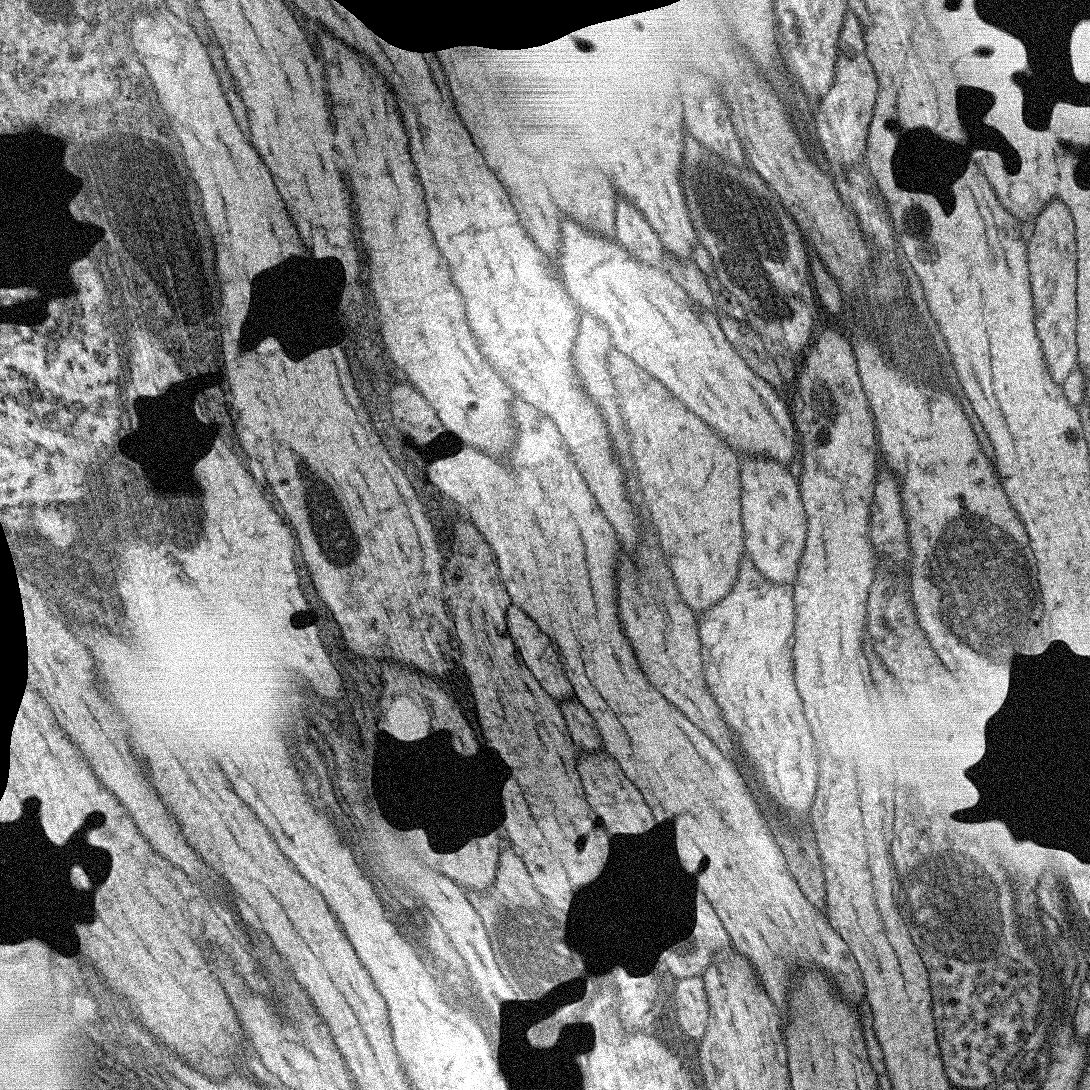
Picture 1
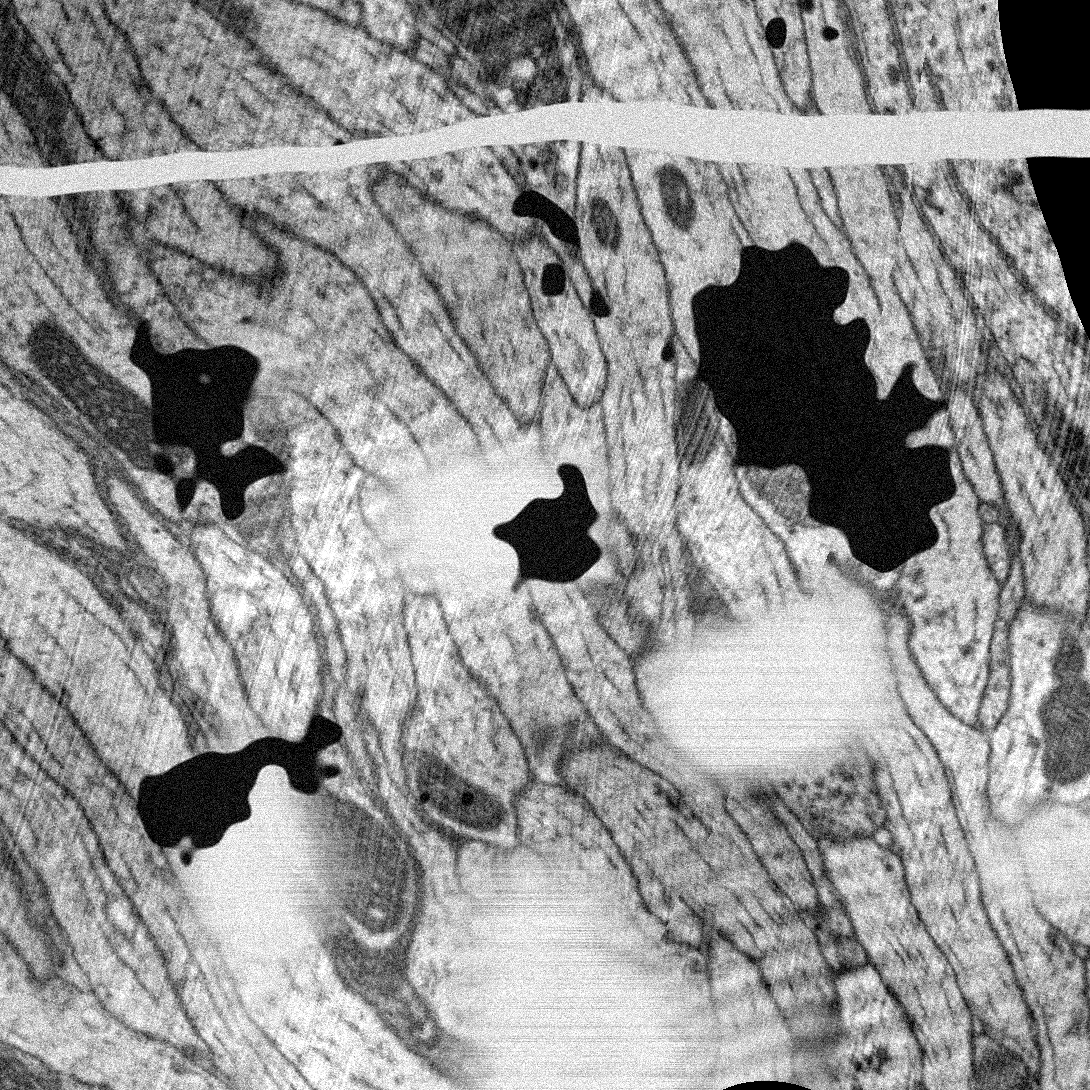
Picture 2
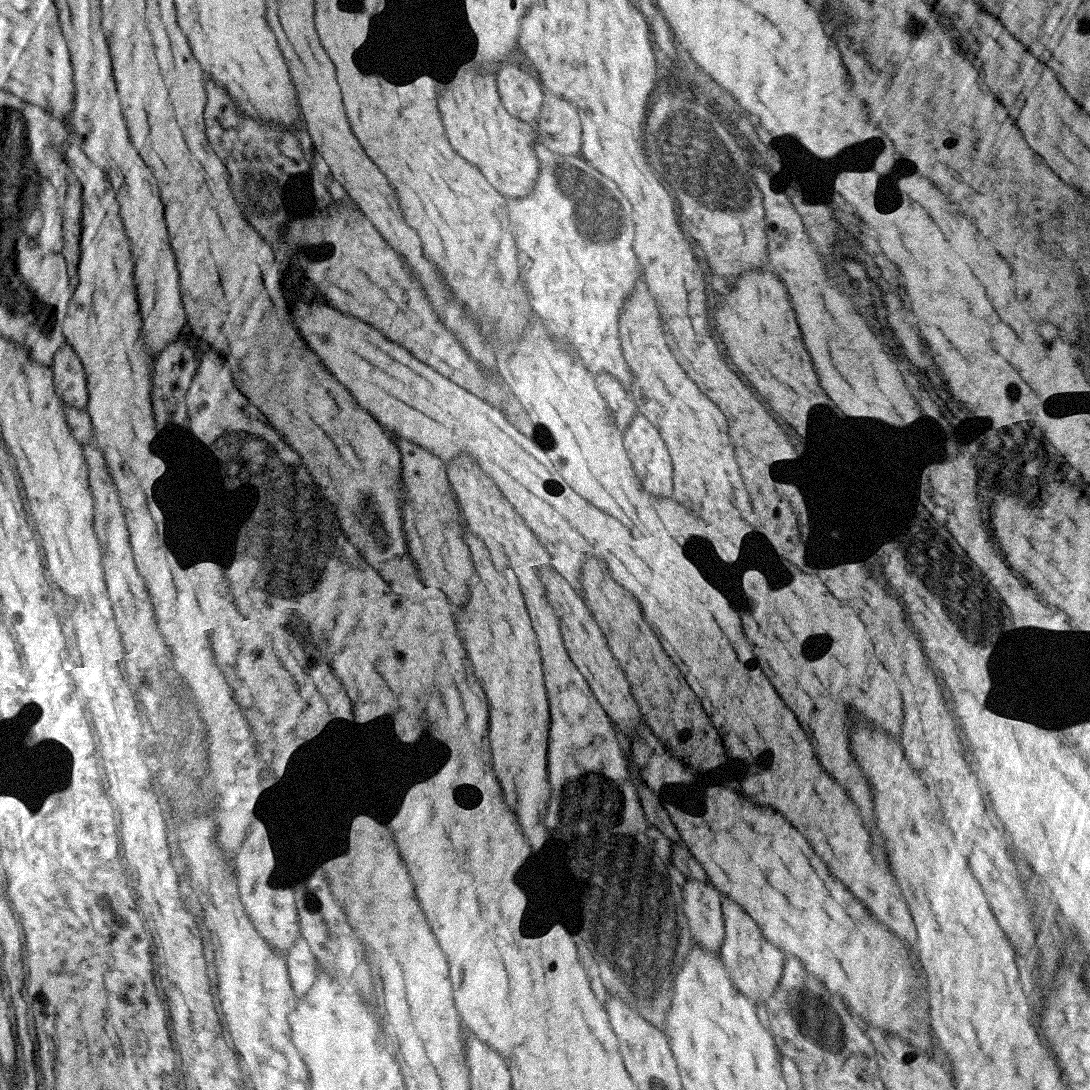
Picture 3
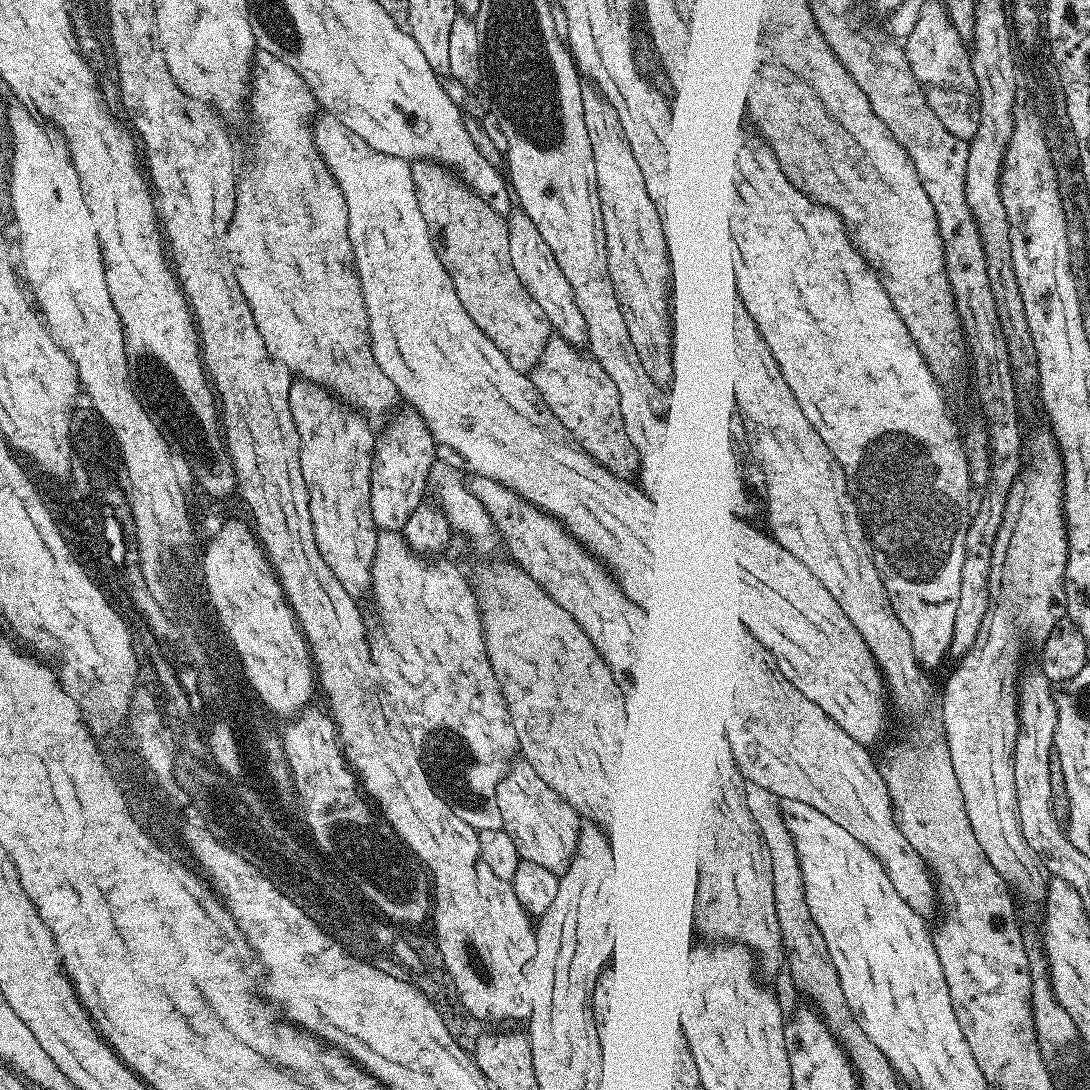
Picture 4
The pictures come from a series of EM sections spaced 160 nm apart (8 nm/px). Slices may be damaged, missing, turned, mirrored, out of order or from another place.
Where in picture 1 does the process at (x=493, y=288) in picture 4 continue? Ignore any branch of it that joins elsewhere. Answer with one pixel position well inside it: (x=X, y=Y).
(x=694, y=485)

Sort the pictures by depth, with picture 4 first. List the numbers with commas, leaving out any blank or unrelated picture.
4, 3, 2, 1

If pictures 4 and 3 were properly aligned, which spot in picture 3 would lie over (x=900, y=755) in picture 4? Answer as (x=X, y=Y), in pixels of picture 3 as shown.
(x=234, y=252)

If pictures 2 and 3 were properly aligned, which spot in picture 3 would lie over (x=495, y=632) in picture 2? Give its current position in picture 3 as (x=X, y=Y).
(x=524, y=318)

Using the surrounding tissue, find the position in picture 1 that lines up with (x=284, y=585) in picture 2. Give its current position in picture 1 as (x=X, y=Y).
(x=442, y=699)

